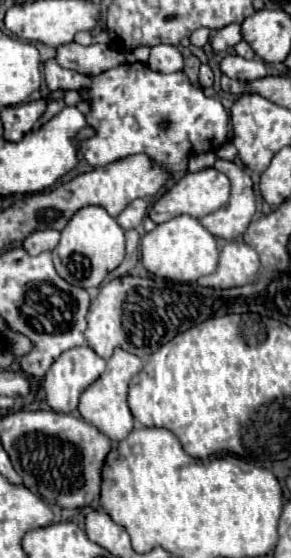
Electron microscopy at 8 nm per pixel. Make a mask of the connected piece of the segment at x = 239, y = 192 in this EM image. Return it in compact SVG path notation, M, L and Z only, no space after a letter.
M217 159L213 167L221 169L231 179L231 197L229 197L229 203L225 207L221 207L215 213L209 213L209 215L201 217L199 221L215 237L233 241L247 231L247 227L251 223L251 217L255 215L253 181L233 161Z

